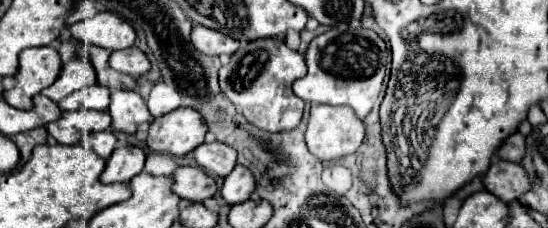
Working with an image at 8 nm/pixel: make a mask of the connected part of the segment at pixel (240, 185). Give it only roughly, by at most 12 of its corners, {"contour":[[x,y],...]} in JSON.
{"contour":[[236,166],[222,184],[228,206],[250,198],[252,172]]}

